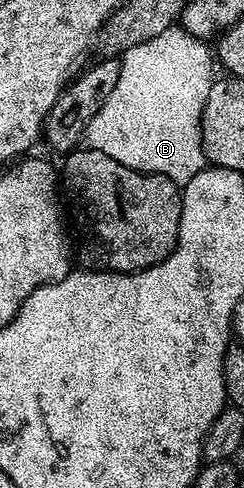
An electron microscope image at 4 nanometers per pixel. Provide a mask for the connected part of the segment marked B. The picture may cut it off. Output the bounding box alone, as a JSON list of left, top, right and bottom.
[84,28,216,184]

